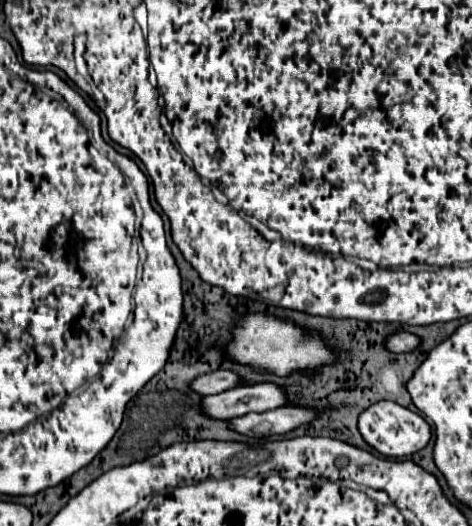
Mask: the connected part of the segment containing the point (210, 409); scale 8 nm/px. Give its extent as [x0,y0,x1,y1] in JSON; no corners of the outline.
[201,383,287,419]

